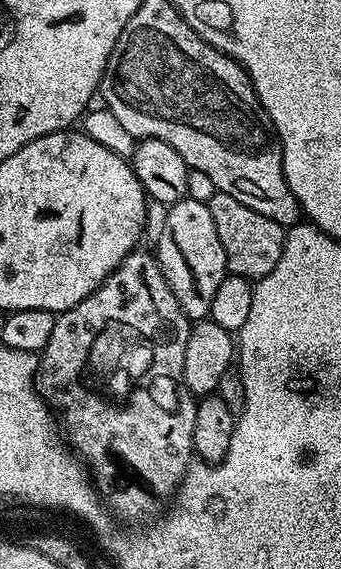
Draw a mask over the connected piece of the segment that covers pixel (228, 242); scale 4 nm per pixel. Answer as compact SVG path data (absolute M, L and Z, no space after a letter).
M216 191L206 204L210 215L213 217L213 226L217 228L217 237L221 237L221 249L225 249L228 272L232 276L250 281L258 281L265 278L269 273L273 273L273 265L277 265L277 261L281 261L284 227L277 221L265 217L265 213L257 213L257 209L249 209L249 205L241 205L241 201L229 197L229 193Z

